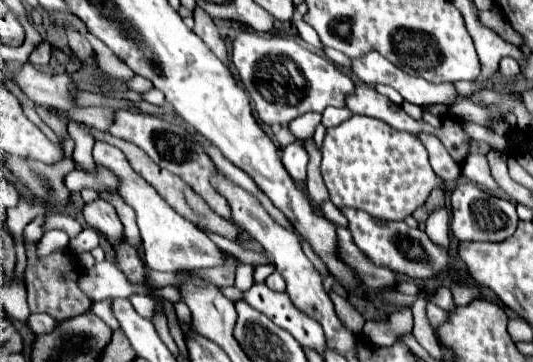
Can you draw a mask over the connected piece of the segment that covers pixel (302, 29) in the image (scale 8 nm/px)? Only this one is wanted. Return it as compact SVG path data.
M295 18L295 24L297 24L297 30L299 30L299 36L301 36L307 44L315 46L317 50L323 50L323 44L321 44L321 40L319 40L317 32L315 32L315 30L311 30L309 26L305 26L303 18Z

